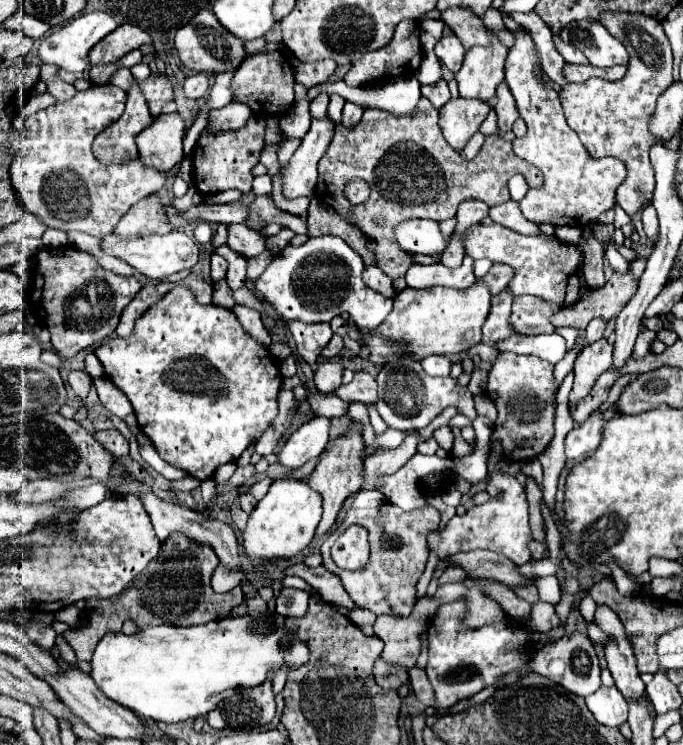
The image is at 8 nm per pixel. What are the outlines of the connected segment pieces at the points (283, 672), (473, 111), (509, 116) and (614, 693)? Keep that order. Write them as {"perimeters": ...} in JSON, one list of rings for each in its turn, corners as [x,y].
{"perimeters":[[[[283,667],[282,669],[278,669],[278,671],[274,672],[272,684],[273,684],[273,692],[275,695],[283,690],[286,684],[288,673],[289,670],[286,669],[286,667]]],[[[450,99],[440,109],[440,129],[444,139],[452,145],[452,149],[462,151],[468,139],[478,131],[486,115],[490,113],[488,103],[480,103],[476,99]]],[[[506,83],[498,85],[498,93],[496,93],[496,105],[494,111],[498,113],[498,129],[500,131],[512,131],[514,121],[520,117],[518,115],[518,107],[516,101],[508,89]]],[[[600,687],[592,697],[584,699],[594,719],[606,727],[620,727],[628,717],[628,703],[616,687]]]]}

